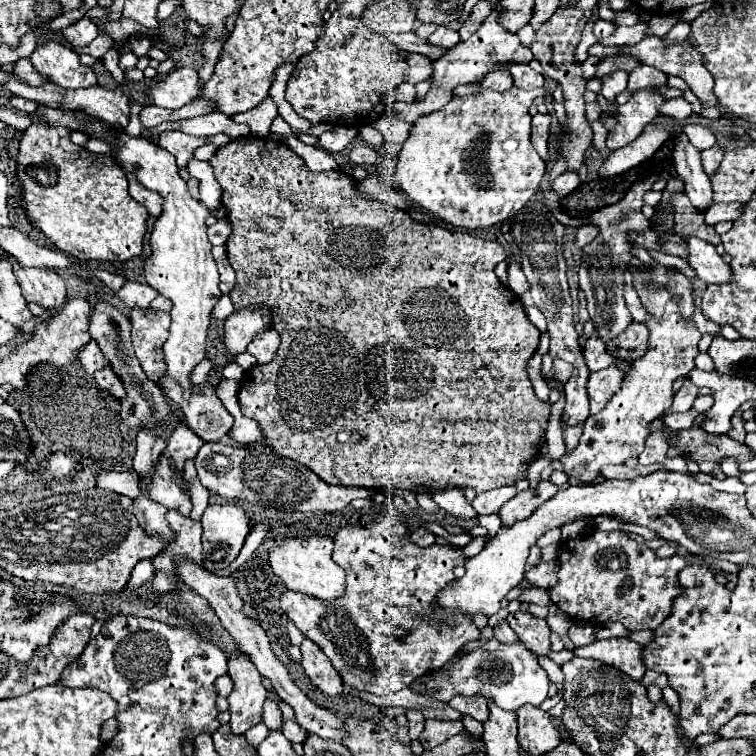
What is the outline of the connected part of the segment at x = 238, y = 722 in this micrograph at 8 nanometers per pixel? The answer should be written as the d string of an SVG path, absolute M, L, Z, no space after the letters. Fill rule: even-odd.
M239 649L229 655L229 677L235 683L229 699L231 711L231 729L237 735L243 735L249 727L261 723L261 707L267 699L267 691L263 687L263 677L257 673L257 667L245 653Z

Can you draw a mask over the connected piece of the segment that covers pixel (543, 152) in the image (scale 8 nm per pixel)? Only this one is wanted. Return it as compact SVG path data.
M537 113L533 117L533 133L531 133L531 141L537 149L537 153L541 155L543 161L549 159L549 135L551 135L551 115L541 115Z

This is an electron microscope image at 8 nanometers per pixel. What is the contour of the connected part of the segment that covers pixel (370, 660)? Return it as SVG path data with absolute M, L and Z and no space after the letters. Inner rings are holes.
M397 511L379 517L367 527L343 527L337 531L333 543L333 559L347 571L345 595L335 601L319 601L297 591L285 591L281 595L281 607L301 633L323 649L339 671L343 683L353 687L353 691L367 691L373 695L397 693L409 687L423 673L443 667L467 641L479 637L479 629L473 625L469 615L443 609L435 611L433 607L437 591L453 581L453 569L465 563L461 549L449 545L431 545L421 549L413 545L405 517Z

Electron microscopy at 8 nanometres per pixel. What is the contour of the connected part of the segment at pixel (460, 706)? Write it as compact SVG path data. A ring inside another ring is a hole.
M455 695L449 705L457 711L461 711L463 715L471 715L475 717L477 721L485 721L489 717L489 709L487 709L487 701L481 699L481 697L461 697L461 695Z

